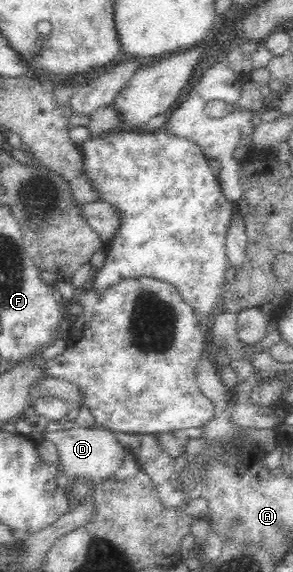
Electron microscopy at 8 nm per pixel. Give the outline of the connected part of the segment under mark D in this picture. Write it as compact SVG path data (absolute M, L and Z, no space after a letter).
M83 426L83 427L70 427L60 431L43 431L43 435L38 435L41 438L46 438L55 444L57 453L59 454L59 463L56 464L58 471L65 472L66 477L74 475L85 475L89 478L91 484L98 483L99 481L106 480L107 478L114 477L116 470L121 467L123 459L130 452L128 447L119 440L119 432L112 429L104 429L102 427Z

